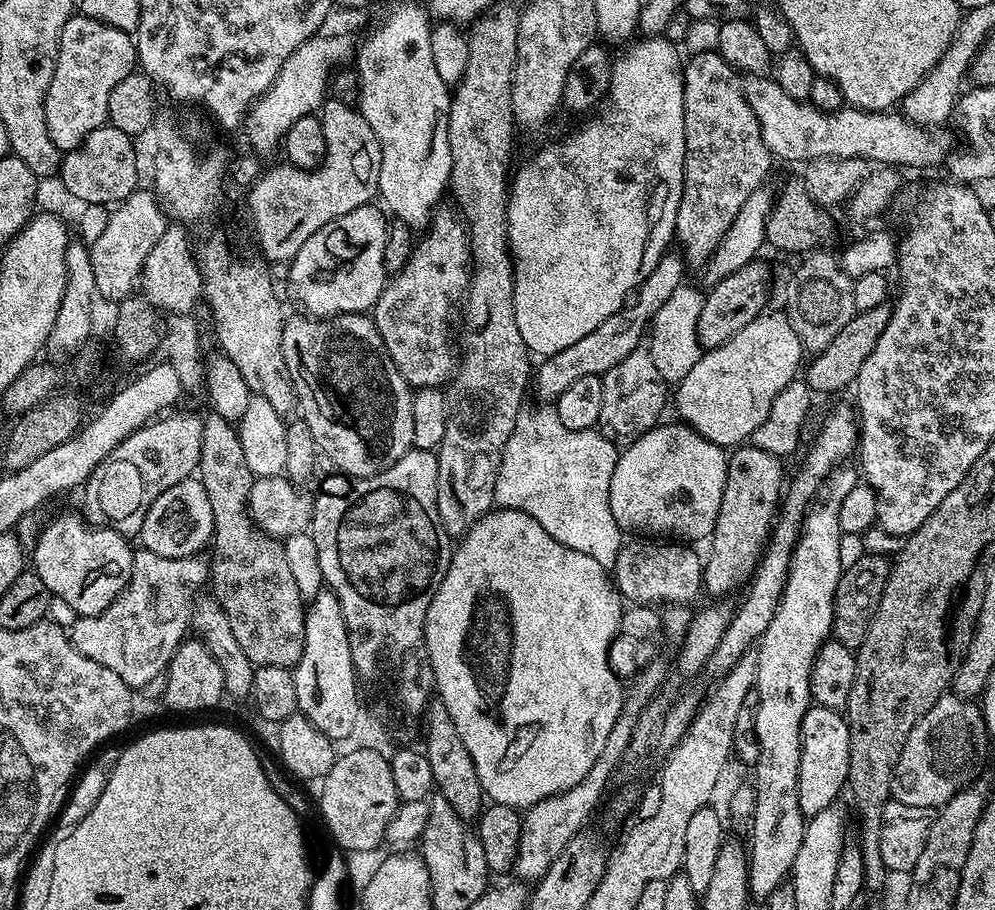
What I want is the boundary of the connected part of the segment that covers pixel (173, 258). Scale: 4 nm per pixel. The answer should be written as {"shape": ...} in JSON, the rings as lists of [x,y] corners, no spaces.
{"shape":[[[184,226],[168,227],[162,238],[158,238],[154,250],[150,250],[140,272],[138,288],[144,299],[161,313],[168,312],[172,316],[191,313],[191,308],[196,303],[199,305],[202,300],[200,265],[194,248],[192,252],[192,240],[188,237],[188,232],[189,229]]]}

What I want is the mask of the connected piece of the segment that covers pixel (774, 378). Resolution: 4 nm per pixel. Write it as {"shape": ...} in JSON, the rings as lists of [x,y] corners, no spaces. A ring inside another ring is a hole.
{"shape":[[[779,311],[771,312],[754,318],[750,326],[738,330],[738,334],[734,334],[734,338],[730,338],[722,346],[707,349],[691,367],[690,372],[675,385],[674,404],[676,400],[676,412],[680,415],[677,417],[695,432],[702,434],[702,438],[721,446],[736,446],[747,441],[754,430],[758,430],[766,414],[770,414],[770,402],[776,397],[778,390],[797,379],[799,372],[796,371],[799,368],[801,371],[806,353],[800,345],[798,334],[794,332],[794,326],[790,326],[787,315]]]}

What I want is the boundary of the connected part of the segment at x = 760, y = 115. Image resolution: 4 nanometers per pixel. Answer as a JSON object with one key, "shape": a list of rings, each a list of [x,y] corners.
{"shape":[[[771,75],[743,77],[744,97],[750,102],[750,110],[754,110],[754,118],[758,118],[758,126],[762,130],[762,138],[766,142],[769,152],[777,161],[800,160],[807,162],[823,156],[842,156],[844,158],[862,158],[875,162],[880,166],[901,166],[909,164],[912,168],[924,168],[927,164],[943,165],[953,151],[952,136],[944,126],[925,126],[907,120],[899,111],[864,112],[860,108],[841,106],[835,112],[824,112],[815,108],[811,102],[795,100],[778,86],[778,82]]]}

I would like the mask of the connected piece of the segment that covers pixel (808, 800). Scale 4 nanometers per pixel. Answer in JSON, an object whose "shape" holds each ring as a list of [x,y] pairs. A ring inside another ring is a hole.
{"shape":[[[813,706],[806,710],[802,718],[802,734],[800,735],[800,761],[798,762],[798,806],[806,818],[814,814],[822,814],[826,806],[837,803],[841,799],[840,791],[845,791],[850,770],[850,730],[848,721],[840,712],[829,708]]]}

